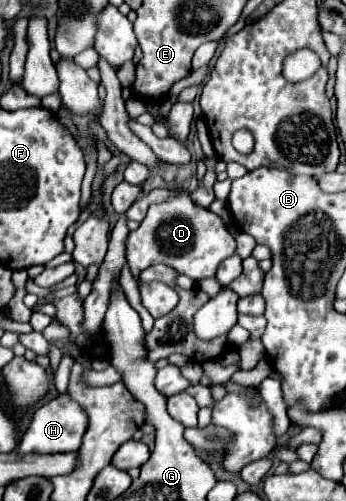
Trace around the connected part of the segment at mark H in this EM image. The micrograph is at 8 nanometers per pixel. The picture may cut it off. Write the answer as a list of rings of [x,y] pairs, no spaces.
[[[64,394],[64,400],[62,400],[62,396],[58,396],[34,412],[30,426],[18,444],[18,450],[22,454],[28,454],[28,452],[40,452],[40,454],[76,452],[80,448],[86,426],[88,426],[88,418],[84,414],[84,408],[78,402],[72,402],[72,398],[68,398],[68,394]]]

